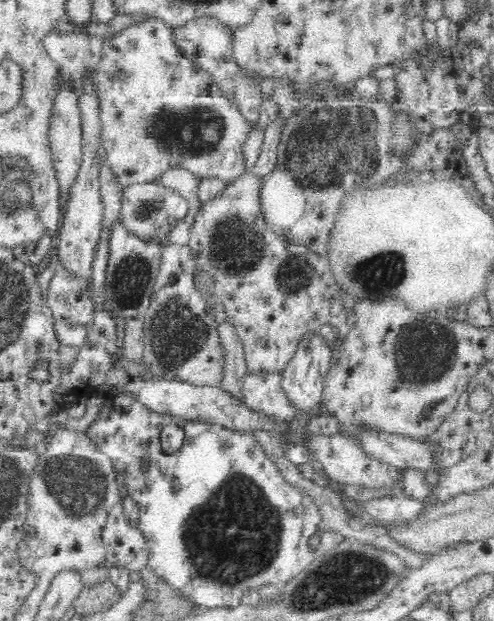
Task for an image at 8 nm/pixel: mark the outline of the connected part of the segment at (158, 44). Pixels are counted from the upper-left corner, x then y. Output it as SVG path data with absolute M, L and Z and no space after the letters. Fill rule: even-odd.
M149 16L119 22L112 29L104 32L103 37L99 41L99 58L95 62L97 71L91 77L94 92L97 94L98 141L110 169L115 174L117 182L124 189L131 186L149 184L161 171L166 171L169 168L181 167L188 169L201 182L212 179L213 181L225 181L225 183L235 180L247 169L244 165L242 146L246 142L254 123L250 122L240 112L239 103L233 99L232 93L225 90L220 84L213 83L210 73L205 73L205 70L196 63L181 56L177 46L173 45L171 37L170 26L163 19Z

